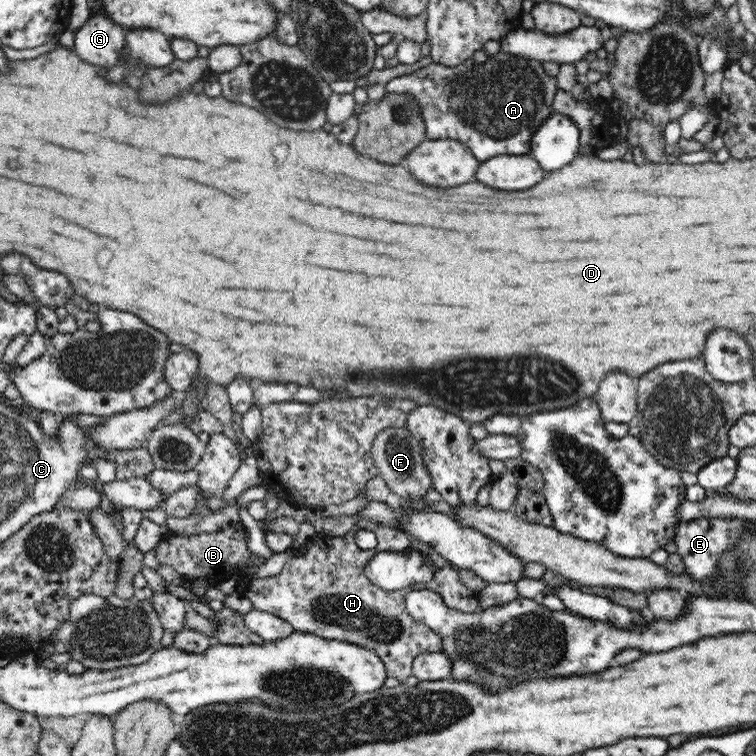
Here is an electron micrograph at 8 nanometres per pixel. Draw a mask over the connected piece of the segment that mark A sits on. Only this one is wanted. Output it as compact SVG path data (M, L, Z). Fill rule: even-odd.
M478 50L468 60L453 67L432 62L413 73L395 77L385 84L385 89L390 94L414 97L426 125L426 138L457 140L465 144L478 161L484 162L492 156L529 154L532 133L554 112L552 103L557 82L555 77L546 75L542 62L526 60L502 50L494 55Z

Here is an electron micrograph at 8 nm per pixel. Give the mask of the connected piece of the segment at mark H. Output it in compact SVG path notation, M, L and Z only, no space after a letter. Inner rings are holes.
M366 521L362 524L358 524L354 527L352 527L344 536L341 537L331 537L330 535L326 535L323 532L316 533L312 535L312 546L306 547L305 551L303 552L302 555L296 555L294 554L291 559L288 559L283 566L283 569L281 572L277 575L271 575L269 577L265 578L257 578L253 579L250 585L248 585L248 590L246 590L246 593L244 596L252 601L253 608L256 610L262 610L264 612L269 612L270 614L276 615L278 618L281 618L282 620L285 620L286 622L289 622L293 627L295 631L302 631L306 633L312 633L321 637L324 637L326 640L338 640L338 641L348 641L350 644L357 644L360 645L362 648L365 649L370 649L373 650L381 659L382 662L384 663L387 676L392 676L392 678L396 678L396 680L399 680L400 685L406 685L406 681L410 676L413 675L412 672L412 665L413 665L413 660L418 656L420 653L440 653L441 648L442 648L442 641L440 638L439 634L436 634L435 632L433 633L432 630L430 630L430 627L428 625L424 625L424 623L420 621L416 621L410 613L408 613L408 610L406 610L405 607L405 598L406 595L410 591L415 591L418 590L419 588L427 588L428 590L433 590L434 592L438 593L442 599L444 599L444 602L446 603L446 606L448 608L453 608L453 609L458 609L460 612L474 612L478 611L478 594L475 593L474 591L468 589L461 581L460 578L458 577L458 569L456 567L452 567L452 565L446 565L445 567L442 567L441 569L436 569L433 567L432 561L429 560L429 556L424 555L424 559L430 563L430 567L432 567L432 571L434 571L434 576L432 576L432 580L430 582L426 582L421 584L420 586L418 584L414 584L412 586L408 586L404 588L403 590L398 590L398 591L386 591L382 590L379 586L376 586L375 584L372 584L370 582L370 579L365 575L365 564L374 556L377 552L382 552L382 551L394 551L394 552L400 552L403 551L406 547L409 546L409 537L406 536L406 533L402 531L402 529L396 529L396 527L388 527L386 525L380 525L380 523L372 523L372 521ZM360 525L364 530L371 530L376 534L377 538L377 545L371 549L371 550L363 550L362 548L358 547L356 545L356 541L354 541L354 535L358 530L360 529Z

